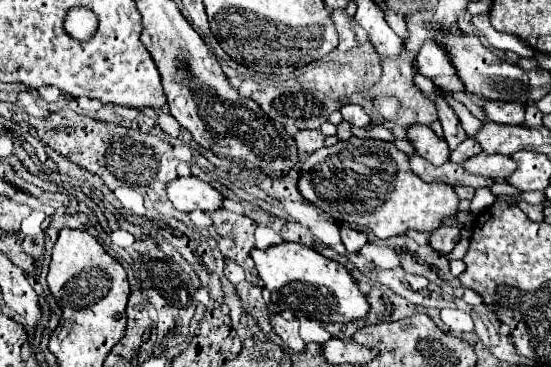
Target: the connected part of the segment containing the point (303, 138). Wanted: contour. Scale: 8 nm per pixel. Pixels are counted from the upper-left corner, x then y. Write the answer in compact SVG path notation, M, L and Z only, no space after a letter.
M299 131L299 133L295 135L295 143L297 143L297 147L299 147L301 153L313 153L313 151L317 151L317 149L321 149L321 147L331 147L331 145L335 145L337 141L339 141L337 135L327 137L327 135L323 135L321 131Z

